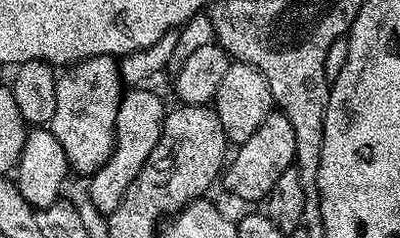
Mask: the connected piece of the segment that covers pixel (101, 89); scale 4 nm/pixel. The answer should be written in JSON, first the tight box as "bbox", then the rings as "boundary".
{"bbox":[48,57,124,175],"boundary":[[[89,57],[65,66],[63,73],[56,83],[56,111],[48,128],[60,141],[69,168],[78,175],[93,175],[114,150],[116,113],[124,92],[120,65],[112,57]]]}

